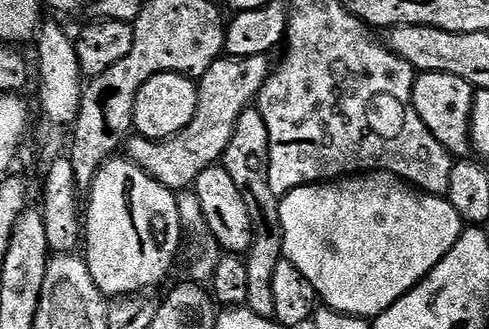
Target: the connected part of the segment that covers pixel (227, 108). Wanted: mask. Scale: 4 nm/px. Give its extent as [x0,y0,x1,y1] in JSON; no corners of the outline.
[126,55,270,193]

